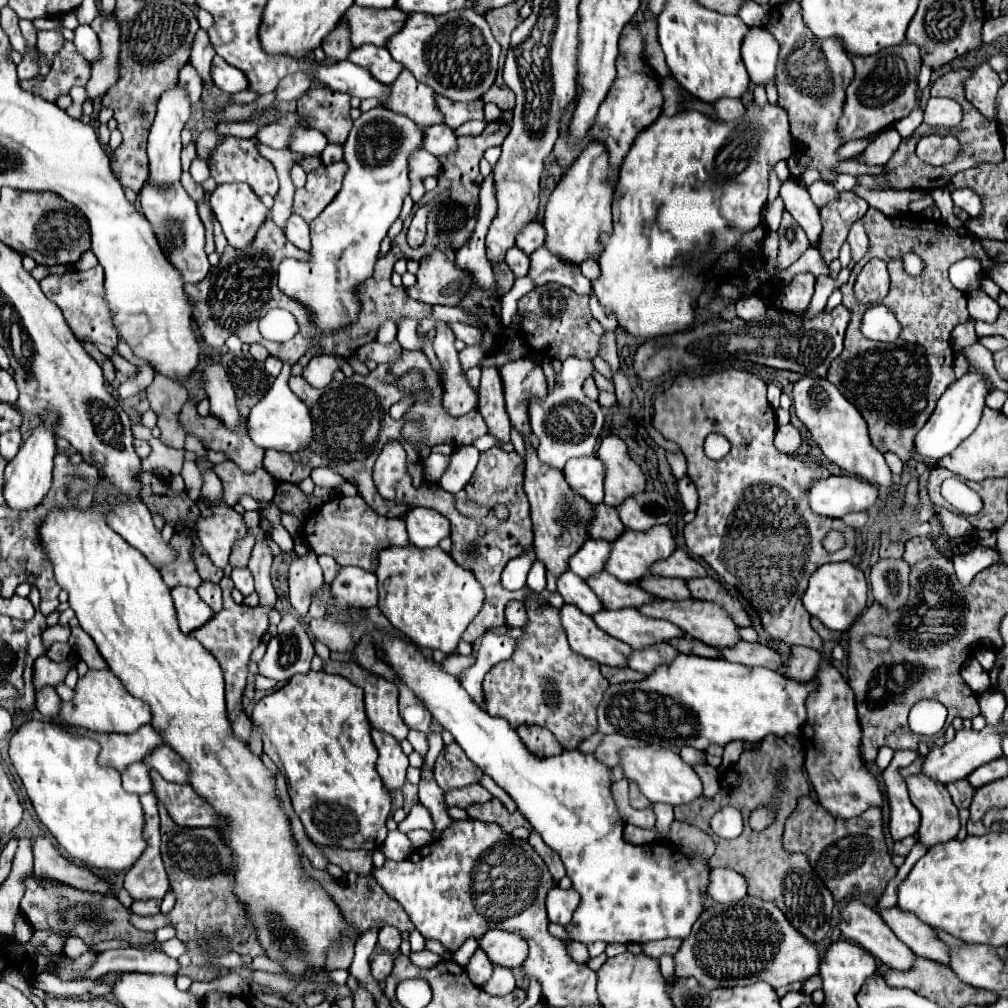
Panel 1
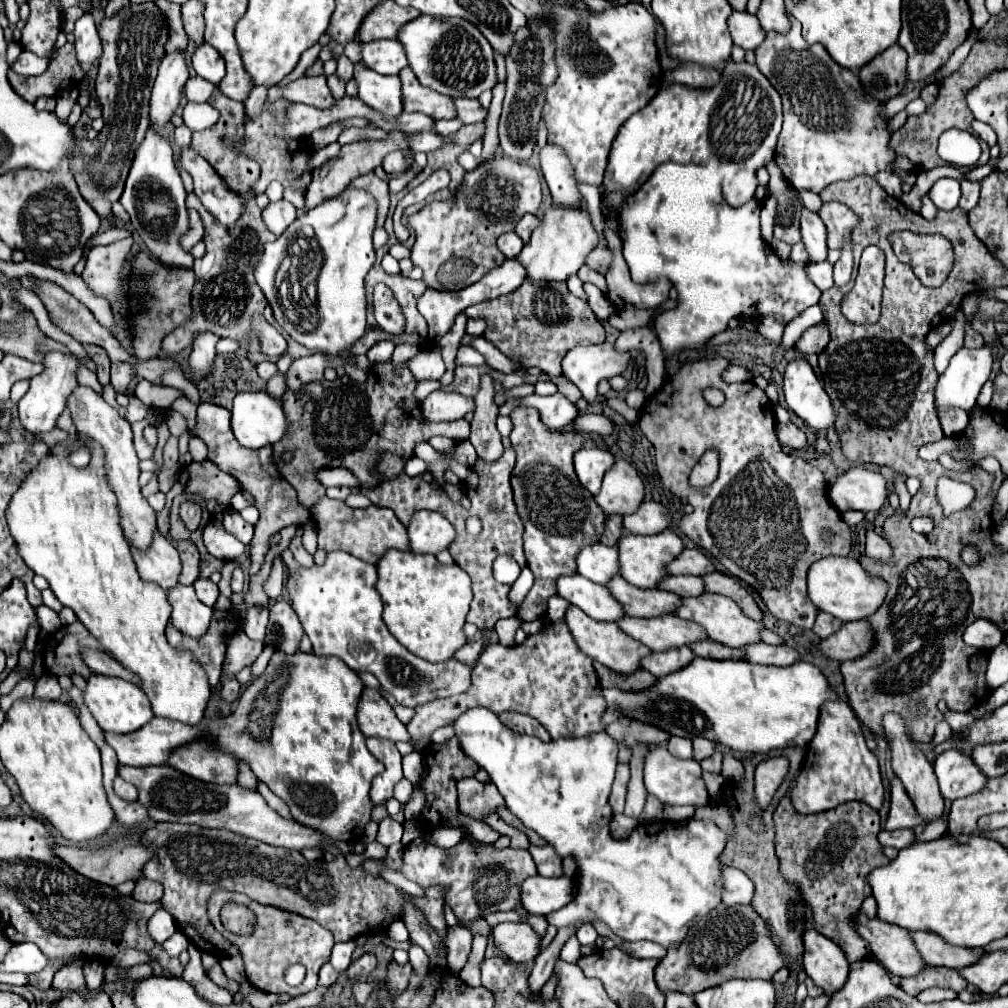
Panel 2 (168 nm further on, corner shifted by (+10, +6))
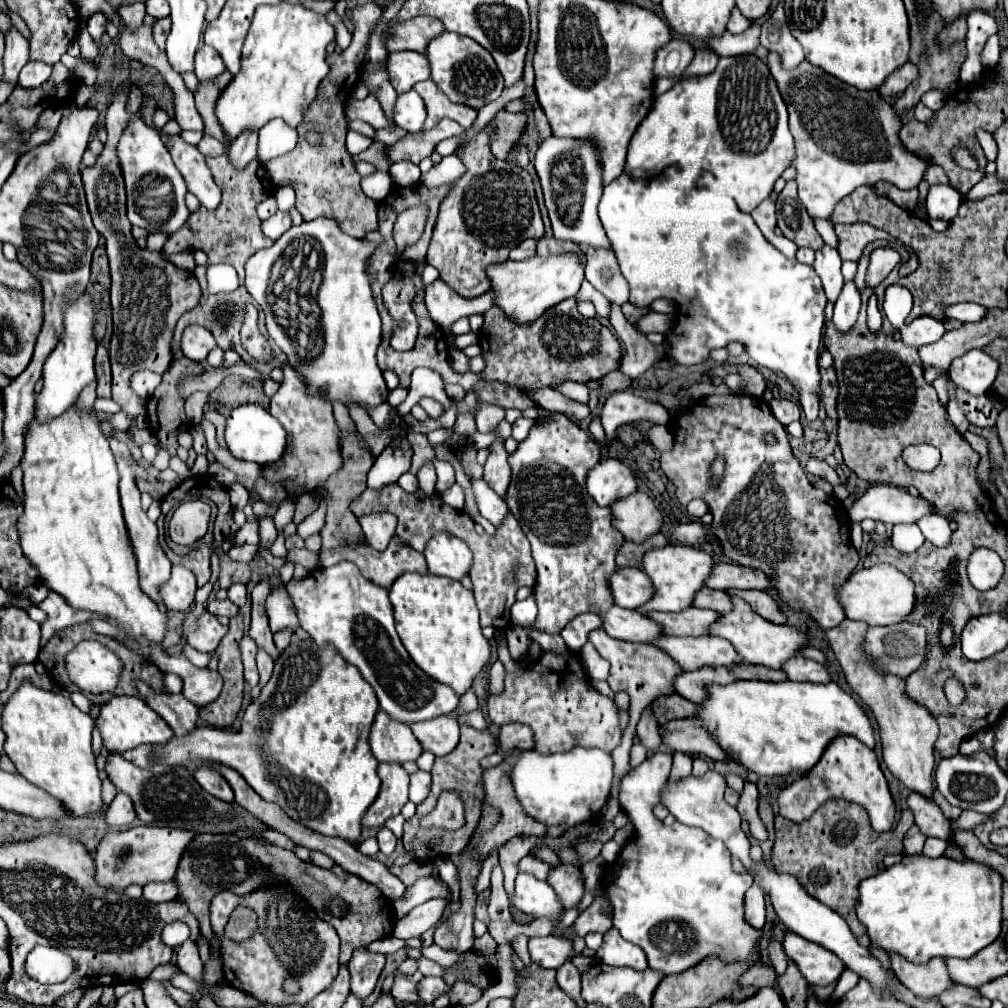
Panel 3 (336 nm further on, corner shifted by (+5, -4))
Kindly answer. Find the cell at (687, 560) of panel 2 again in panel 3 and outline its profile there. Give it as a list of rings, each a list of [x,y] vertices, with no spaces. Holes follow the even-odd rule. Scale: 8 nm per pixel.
[[[716,564],[710,578],[706,580],[708,588],[714,590],[770,590],[770,578],[762,570],[754,570],[738,564]]]

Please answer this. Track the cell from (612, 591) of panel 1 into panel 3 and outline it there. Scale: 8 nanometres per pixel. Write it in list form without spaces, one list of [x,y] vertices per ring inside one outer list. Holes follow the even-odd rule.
[[[690,606],[682,612],[654,612],[648,614],[648,618],[662,624],[664,634],[670,636],[708,636],[710,626],[720,618],[720,614]]]

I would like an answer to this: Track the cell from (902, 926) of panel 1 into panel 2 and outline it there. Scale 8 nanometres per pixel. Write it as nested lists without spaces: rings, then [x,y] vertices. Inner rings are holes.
[[[909,932],[909,936],[917,946],[917,950],[921,950],[921,958],[925,958],[927,966],[945,966],[959,970],[963,966],[977,962],[977,958],[983,956],[983,950],[979,948],[971,950],[971,948],[953,946],[941,940],[933,932]]]

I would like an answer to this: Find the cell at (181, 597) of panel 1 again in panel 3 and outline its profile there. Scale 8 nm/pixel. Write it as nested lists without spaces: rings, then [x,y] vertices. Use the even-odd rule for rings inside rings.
[[[206,612],[198,622],[198,630],[188,634],[188,644],[198,652],[214,652],[226,632],[228,626],[222,626],[214,614]]]

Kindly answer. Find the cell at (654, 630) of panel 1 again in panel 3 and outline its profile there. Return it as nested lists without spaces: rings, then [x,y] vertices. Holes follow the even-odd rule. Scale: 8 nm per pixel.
[[[662,636],[654,642],[654,646],[666,650],[684,670],[700,670],[704,666],[734,668],[744,662],[732,644],[718,636]]]

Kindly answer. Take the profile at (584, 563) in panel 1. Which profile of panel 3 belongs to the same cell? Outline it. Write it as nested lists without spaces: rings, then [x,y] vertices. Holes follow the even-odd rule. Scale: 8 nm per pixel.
[[[618,568],[610,578],[610,588],[614,602],[620,608],[630,610],[640,608],[654,596],[654,586],[650,586],[650,578],[646,578],[646,572],[638,568]]]

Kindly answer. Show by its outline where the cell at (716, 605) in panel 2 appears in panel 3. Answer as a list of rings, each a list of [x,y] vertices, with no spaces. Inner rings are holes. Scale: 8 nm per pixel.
[[[731,596],[734,606],[732,612],[722,614],[720,620],[712,626],[712,634],[726,638],[732,642],[732,646],[738,650],[738,654],[744,658],[746,664],[762,664],[774,670],[782,670],[784,662],[790,660],[792,656],[796,656],[802,648],[808,646],[808,636],[804,632],[800,632],[796,626],[786,626],[786,624],[772,624],[766,622],[760,614],[756,614],[752,610],[752,606],[748,602],[744,602],[738,596]]]

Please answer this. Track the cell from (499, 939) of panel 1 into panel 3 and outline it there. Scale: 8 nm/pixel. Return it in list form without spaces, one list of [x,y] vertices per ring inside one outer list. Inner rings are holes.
[[[562,936],[530,938],[530,958],[544,968],[558,968],[574,958],[574,944]]]

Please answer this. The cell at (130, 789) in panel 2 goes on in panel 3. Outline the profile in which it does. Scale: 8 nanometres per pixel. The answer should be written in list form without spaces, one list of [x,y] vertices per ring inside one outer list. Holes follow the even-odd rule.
[[[116,794],[116,798],[110,802],[106,816],[104,816],[108,826],[126,826],[136,820],[136,812],[132,806],[132,800],[126,794]]]

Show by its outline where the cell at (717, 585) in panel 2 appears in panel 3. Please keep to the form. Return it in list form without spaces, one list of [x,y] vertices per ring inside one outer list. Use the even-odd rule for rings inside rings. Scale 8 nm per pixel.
[[[730,590],[730,594],[738,594],[740,598],[744,598],[762,618],[776,622],[776,624],[784,624],[786,616],[778,606],[776,596],[772,596],[770,592],[760,592],[760,590]]]

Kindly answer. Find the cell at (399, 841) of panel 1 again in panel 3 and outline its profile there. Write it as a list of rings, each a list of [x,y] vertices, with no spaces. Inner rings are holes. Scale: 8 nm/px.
[[[386,826],[380,828],[380,832],[378,832],[376,838],[378,838],[382,854],[392,854],[394,852],[394,848],[396,848],[396,836]]]

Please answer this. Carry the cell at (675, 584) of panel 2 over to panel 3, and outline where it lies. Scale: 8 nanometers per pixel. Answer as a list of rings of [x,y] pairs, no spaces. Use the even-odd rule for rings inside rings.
[[[702,588],[694,598],[694,606],[696,608],[710,608],[720,614],[726,614],[732,610],[732,602],[730,602],[728,592],[712,590],[712,588]]]

